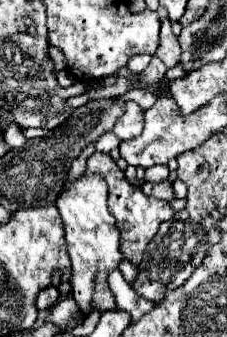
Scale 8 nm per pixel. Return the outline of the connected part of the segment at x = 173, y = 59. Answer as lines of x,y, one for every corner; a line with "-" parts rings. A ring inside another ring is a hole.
164,20
162,22
162,30
160,30
160,46
156,50
156,56
168,66
174,68
178,64
178,56
180,56
180,48
178,48
178,40
170,30
170,22

